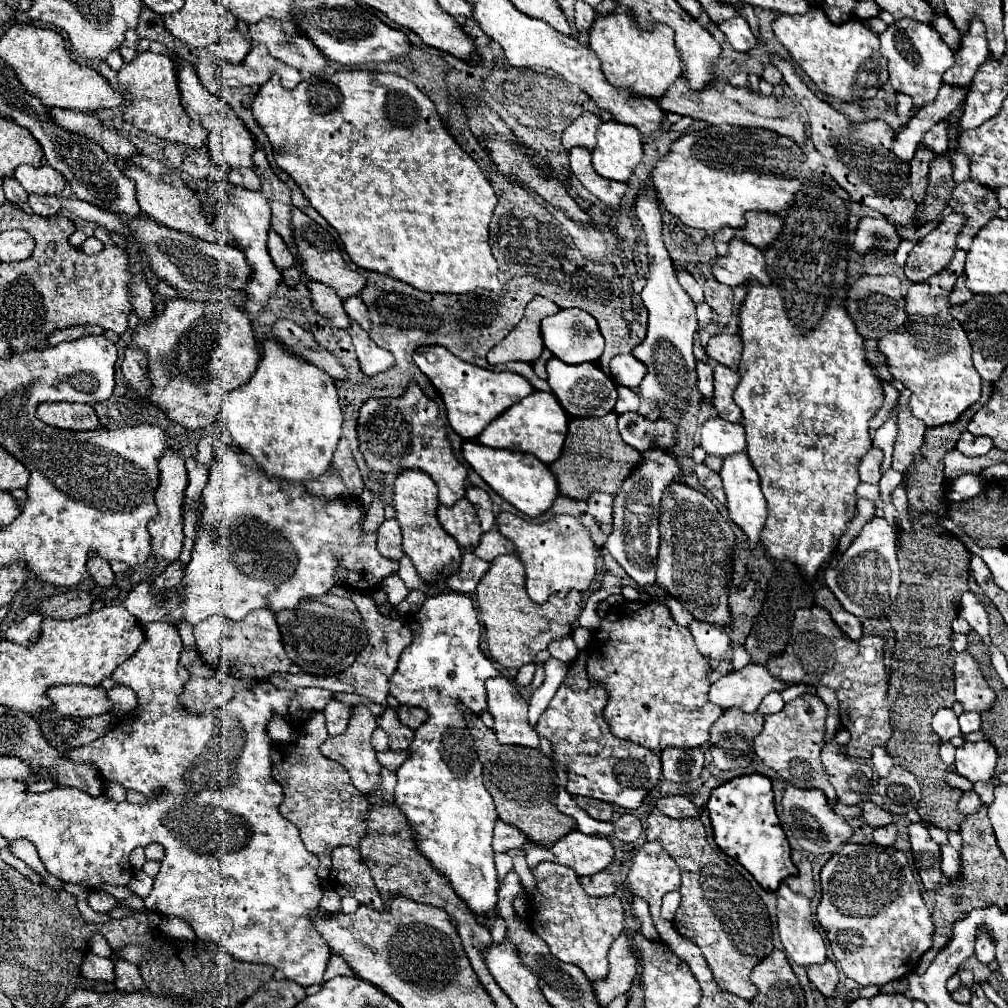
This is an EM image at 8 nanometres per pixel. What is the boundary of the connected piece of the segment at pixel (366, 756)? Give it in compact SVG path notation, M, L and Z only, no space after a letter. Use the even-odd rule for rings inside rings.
M356 706L354 708L354 716L350 720L350 726L344 734L340 736L330 736L324 740L324 744L320 746L320 752L322 756L326 756L328 760L334 760L338 764L342 764L350 778L352 778L352 784L364 794L364 796L370 796L372 792L378 790L378 784L382 784L382 778L380 778L380 766L376 762L376 752L370 744L370 738L372 738L372 732L376 728L376 718L370 714L370 710L366 706Z

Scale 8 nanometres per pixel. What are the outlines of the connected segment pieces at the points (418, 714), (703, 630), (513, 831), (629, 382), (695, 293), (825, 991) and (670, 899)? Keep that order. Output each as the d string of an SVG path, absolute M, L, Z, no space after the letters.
M398 706L398 708L394 708L394 712L396 712L398 720L412 730L416 730L426 720L426 712L422 708L414 708L414 706Z
M694 620L690 624L690 632L696 640L700 654L704 654L710 660L720 660L724 656L724 652L728 650L728 646L732 644L726 628L722 628L722 626L714 626L714 624Z
M502 820L496 822L494 838L492 838L494 852L508 852L510 848L522 848L526 842L528 842L526 836L516 826L510 826Z
M620 354L620 356L612 358L610 374L616 384L628 386L628 388L638 388L640 382L644 380L644 376L648 374L648 368L632 354Z
M676 268L676 276L678 276L678 282L682 284L682 288L690 294L690 298L698 304L698 302L704 302L704 292L702 292L702 286L694 280L694 276L684 270L684 268Z
M830 960L824 962L822 966L810 966L808 968L808 978L820 990L822 996L830 998L836 990L836 984L838 984L838 968Z
M674 890L674 892L668 892L664 896L664 902L662 902L662 918L666 920L674 920L674 914L680 906L680 892Z

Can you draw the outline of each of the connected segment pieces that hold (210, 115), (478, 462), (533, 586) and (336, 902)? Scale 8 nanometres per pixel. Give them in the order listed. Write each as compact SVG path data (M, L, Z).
M178 60L178 76L180 76L180 96L182 96L182 106L190 114L190 118L200 120L202 126L208 130L208 154L212 162L224 166L224 168L254 168L252 162L252 152L256 150L256 142L252 132L246 128L246 124L236 116L234 108L220 98L212 96L198 80L198 74L192 64Z
M464 442L462 456L496 494L500 494L506 502L510 502L530 518L544 514L560 496L556 476L536 456L524 452L510 452L510 450L492 450L474 442Z
M516 514L498 516L498 530L516 544L518 556L526 566L526 590L536 604L544 604L550 596L564 598L570 590L586 592L596 580L596 546L586 526L572 516L554 516L546 524L532 524Z
M326 890L324 892L324 896L322 896L322 900L320 900L320 910L322 912L326 912L326 914L338 914L342 908L340 908L340 896L334 892L334 890Z

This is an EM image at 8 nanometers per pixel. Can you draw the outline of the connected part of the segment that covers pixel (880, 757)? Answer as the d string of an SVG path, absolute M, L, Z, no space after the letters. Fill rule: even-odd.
M876 746L872 750L872 762L874 762L874 768L878 772L880 778L886 778L890 768L892 768L892 756L886 752L884 746Z

